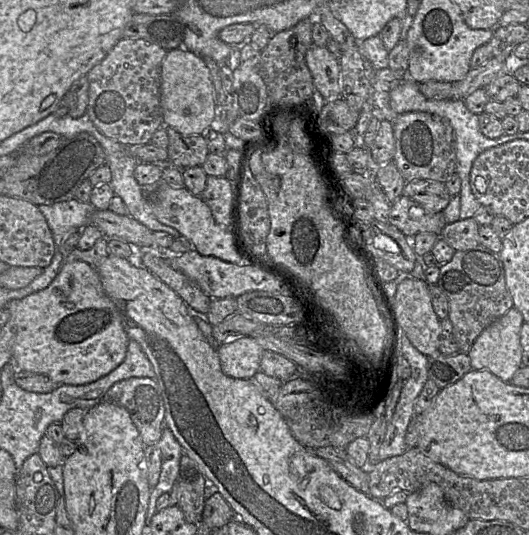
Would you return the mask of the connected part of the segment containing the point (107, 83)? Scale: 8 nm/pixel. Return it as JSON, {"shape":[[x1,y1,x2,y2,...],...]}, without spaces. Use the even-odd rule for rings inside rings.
{"shape":[[122,38,105,58,88,72,87,114,105,136,124,145,143,145,150,143,153,134,164,126,161,107,161,67,166,54,165,49,144,39]]}

